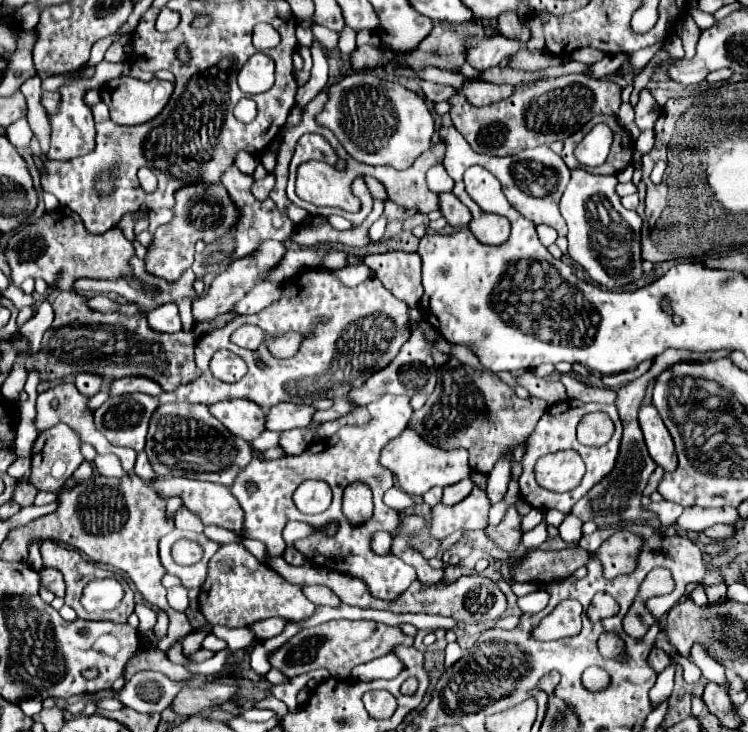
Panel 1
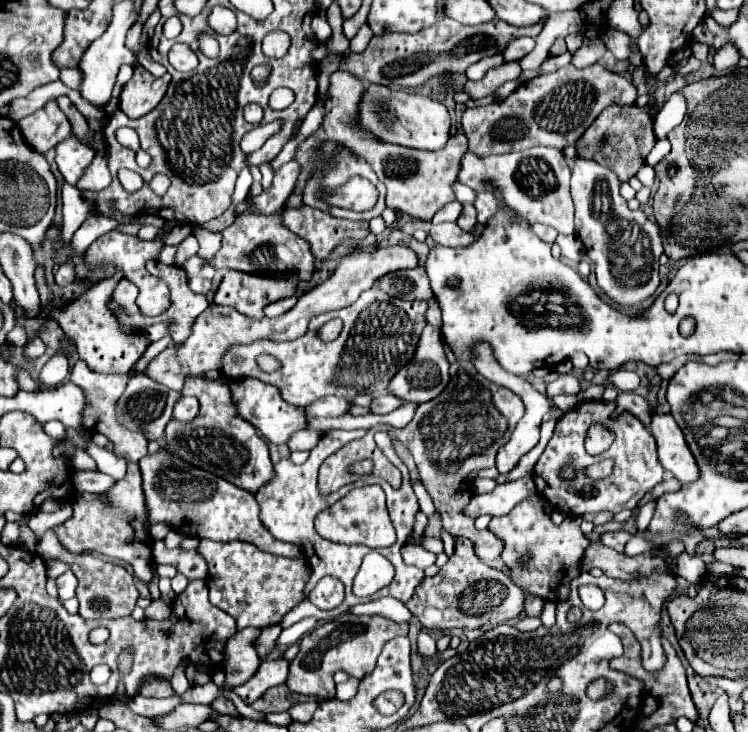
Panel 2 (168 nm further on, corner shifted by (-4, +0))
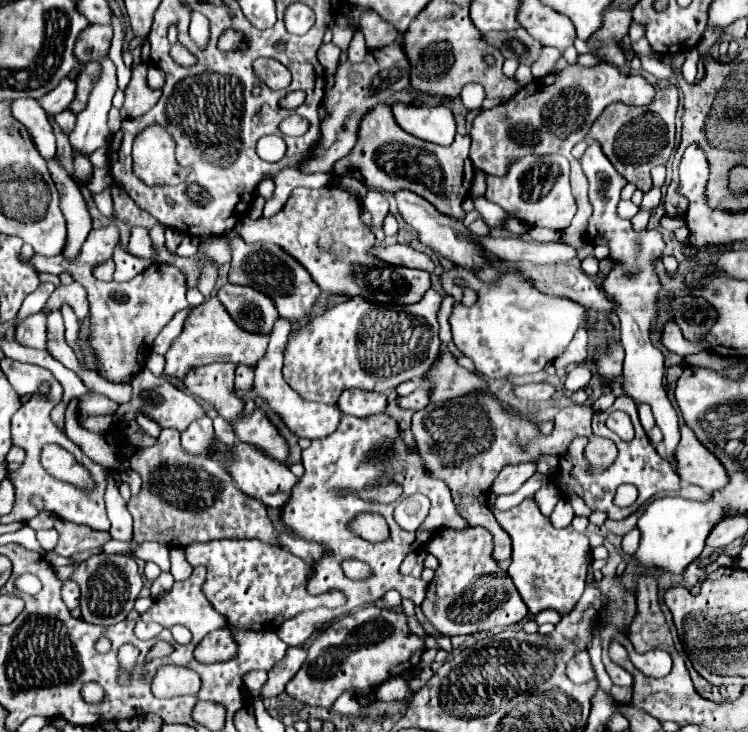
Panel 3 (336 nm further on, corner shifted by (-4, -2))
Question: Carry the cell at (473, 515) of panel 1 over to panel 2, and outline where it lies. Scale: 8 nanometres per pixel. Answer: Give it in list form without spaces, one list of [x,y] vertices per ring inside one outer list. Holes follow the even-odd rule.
[[[532,476],[520,478],[516,482],[506,482],[498,484],[492,492],[472,496],[468,506],[464,508],[464,514],[470,518],[478,518],[482,514],[488,516],[502,516],[508,514],[518,502],[526,500],[530,494],[534,494],[534,480]]]

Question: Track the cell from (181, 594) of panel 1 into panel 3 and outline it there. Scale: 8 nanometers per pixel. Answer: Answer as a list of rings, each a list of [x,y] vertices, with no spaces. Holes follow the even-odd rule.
[[[184,548],[170,550],[170,570],[174,574],[174,580],[186,580],[192,574],[192,566],[186,560]]]

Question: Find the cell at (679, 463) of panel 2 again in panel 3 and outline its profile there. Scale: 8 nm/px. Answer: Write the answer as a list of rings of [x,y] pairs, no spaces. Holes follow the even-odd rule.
[[[682,424],[682,440],[678,444],[678,476],[688,482],[704,488],[706,492],[722,490],[730,478],[722,462],[694,436],[694,432]]]

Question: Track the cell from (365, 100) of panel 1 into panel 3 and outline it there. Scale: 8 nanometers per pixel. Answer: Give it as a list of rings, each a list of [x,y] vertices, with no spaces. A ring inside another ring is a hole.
[[[394,104],[394,118],[402,126],[402,130],[410,132],[412,136],[418,136],[422,140],[450,146],[456,136],[456,120],[448,106],[406,106],[406,104]]]

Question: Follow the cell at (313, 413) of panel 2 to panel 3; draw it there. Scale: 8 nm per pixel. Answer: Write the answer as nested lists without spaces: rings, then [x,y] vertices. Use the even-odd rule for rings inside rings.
[[[350,388],[350,390],[342,392],[338,406],[342,408],[344,414],[362,418],[362,416],[372,416],[372,414],[382,414],[388,406],[388,398],[386,398],[386,394]]]

